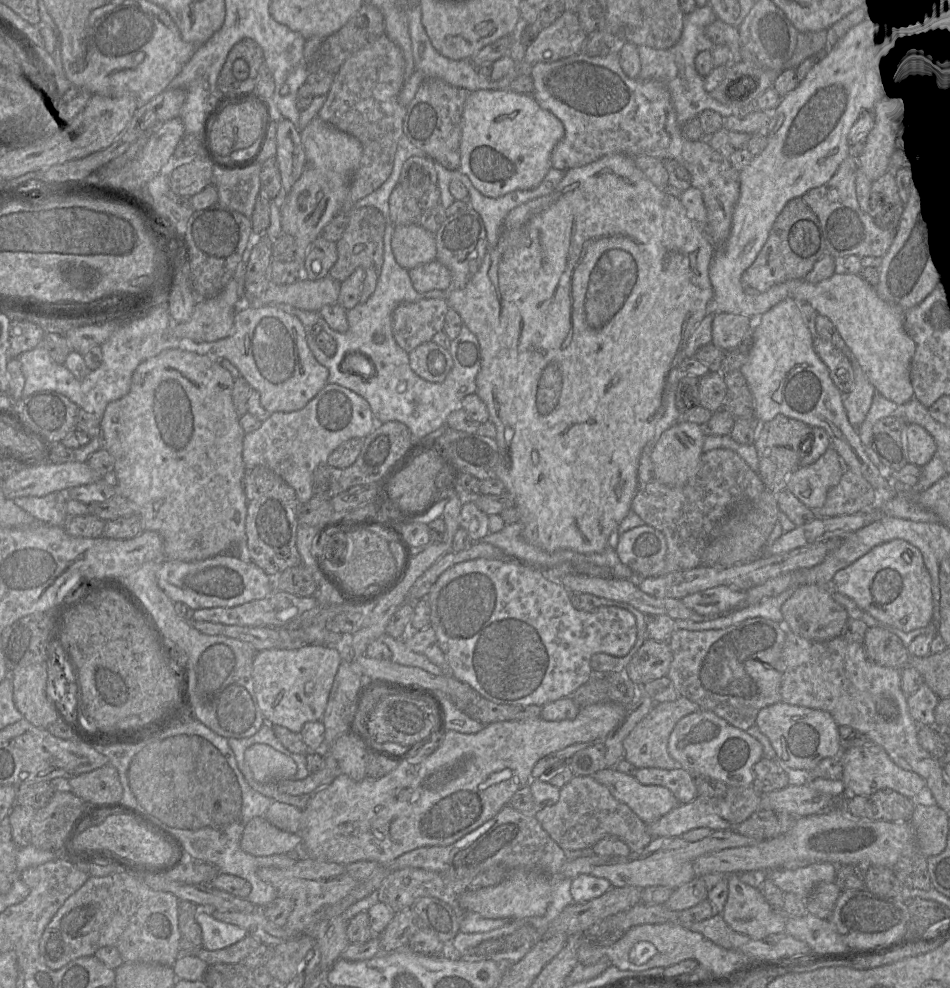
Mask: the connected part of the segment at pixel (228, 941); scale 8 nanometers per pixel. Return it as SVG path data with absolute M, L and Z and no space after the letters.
M197 907L196 921L202 930L203 948L220 950L231 946L248 934L241 927L219 921Z

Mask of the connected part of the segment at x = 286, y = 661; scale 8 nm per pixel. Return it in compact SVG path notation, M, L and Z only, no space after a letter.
M324 644L258 651L253 661L252 679L264 718L295 733L300 733L306 722L321 721L340 663L338 650Z

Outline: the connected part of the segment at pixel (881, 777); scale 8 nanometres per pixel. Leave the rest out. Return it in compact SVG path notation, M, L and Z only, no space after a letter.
M869 743L861 747L842 750L840 758L843 765L842 778L846 795L870 795L879 790L893 790L909 799L922 799L927 790L925 780L917 773L897 766L881 746Z

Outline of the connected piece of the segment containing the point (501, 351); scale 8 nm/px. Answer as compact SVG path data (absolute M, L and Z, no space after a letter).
M610 154L589 164L566 170L562 180L550 194L532 199L511 210L505 218L498 243L488 248L481 266L473 274L466 286L462 289L446 291L448 307L453 308L459 313L464 325L476 335L480 344L481 368L476 377L476 393L488 408L489 420L496 426L497 435L495 439L499 447L499 462L496 469L496 477L504 483L506 492L514 499L515 507L520 514L520 521L523 524L522 536L527 543L548 552L572 550L578 553L600 553L607 548L611 538L617 532L618 526L631 511L633 498L639 489L638 468L642 451L653 440L656 424L666 410L663 390L665 379L670 370L686 358L684 356L684 349L689 337L702 319L710 313L713 287L709 278L709 267L714 251L715 245L707 236L705 228L688 217L686 209L678 197L672 196L656 187L636 166L633 157L625 154Z

